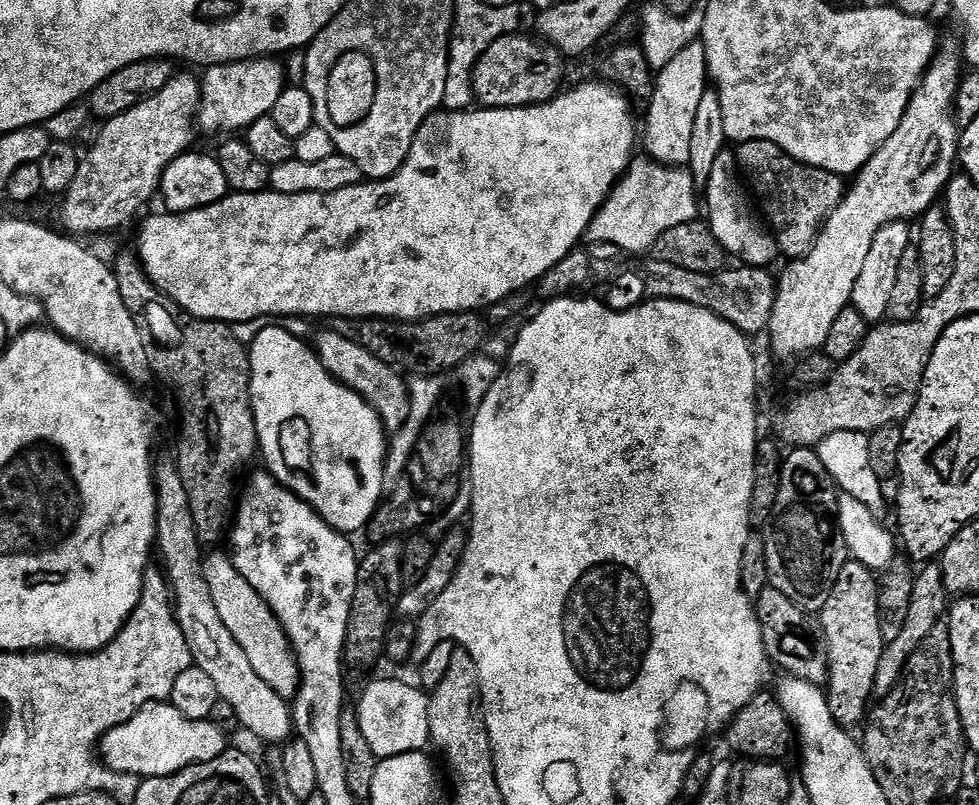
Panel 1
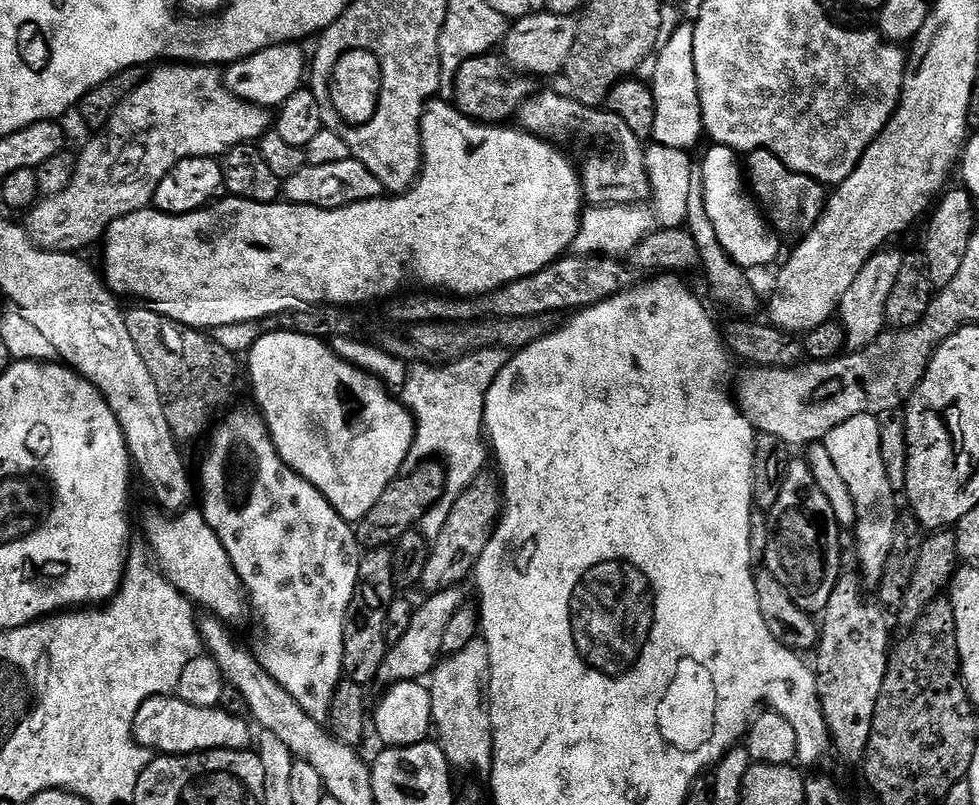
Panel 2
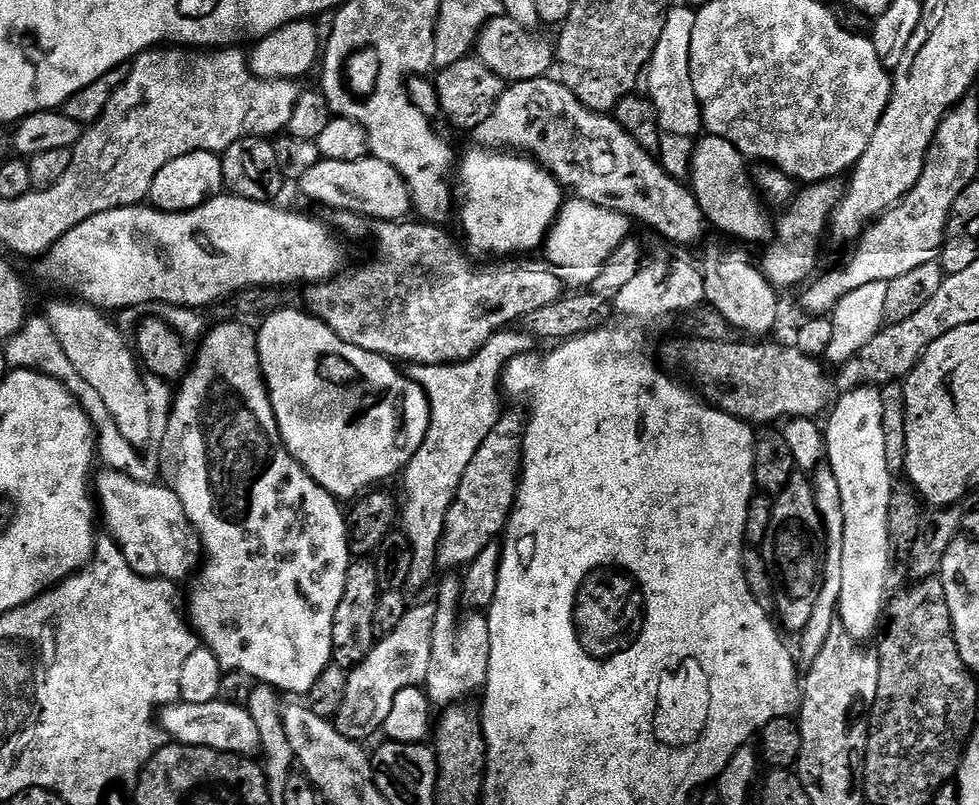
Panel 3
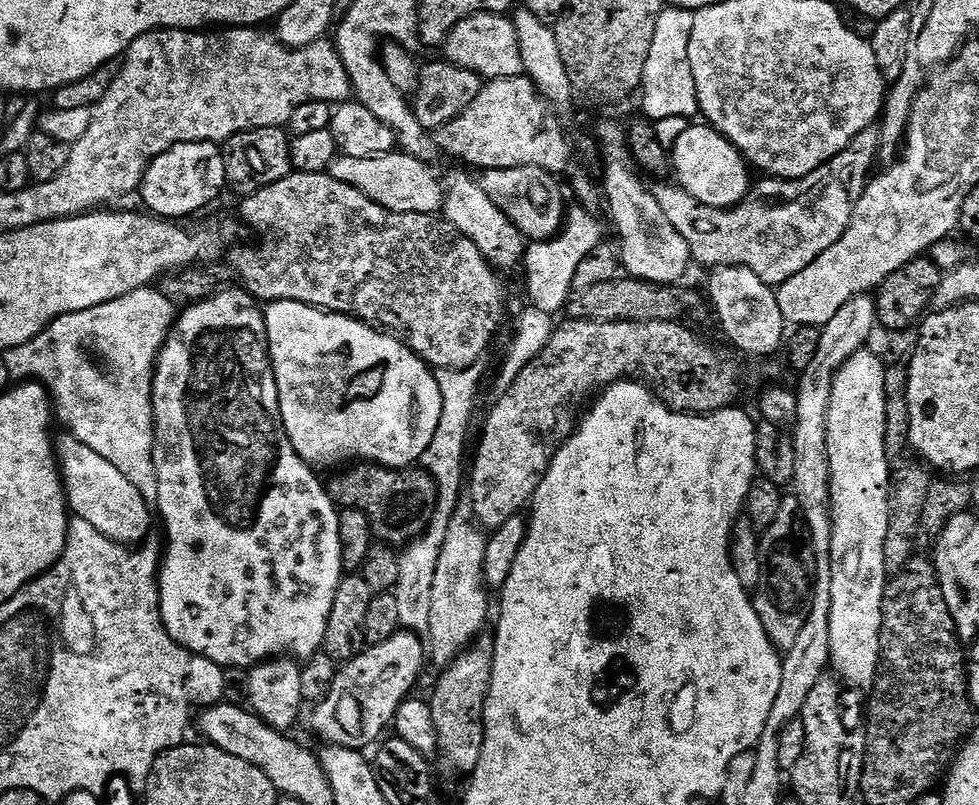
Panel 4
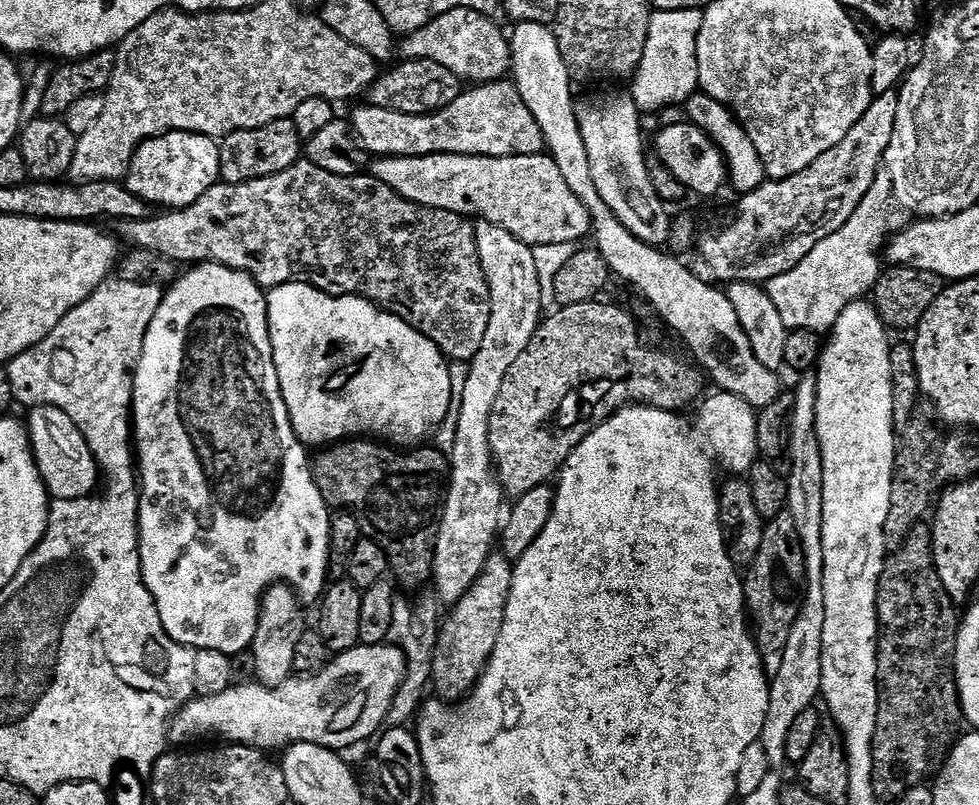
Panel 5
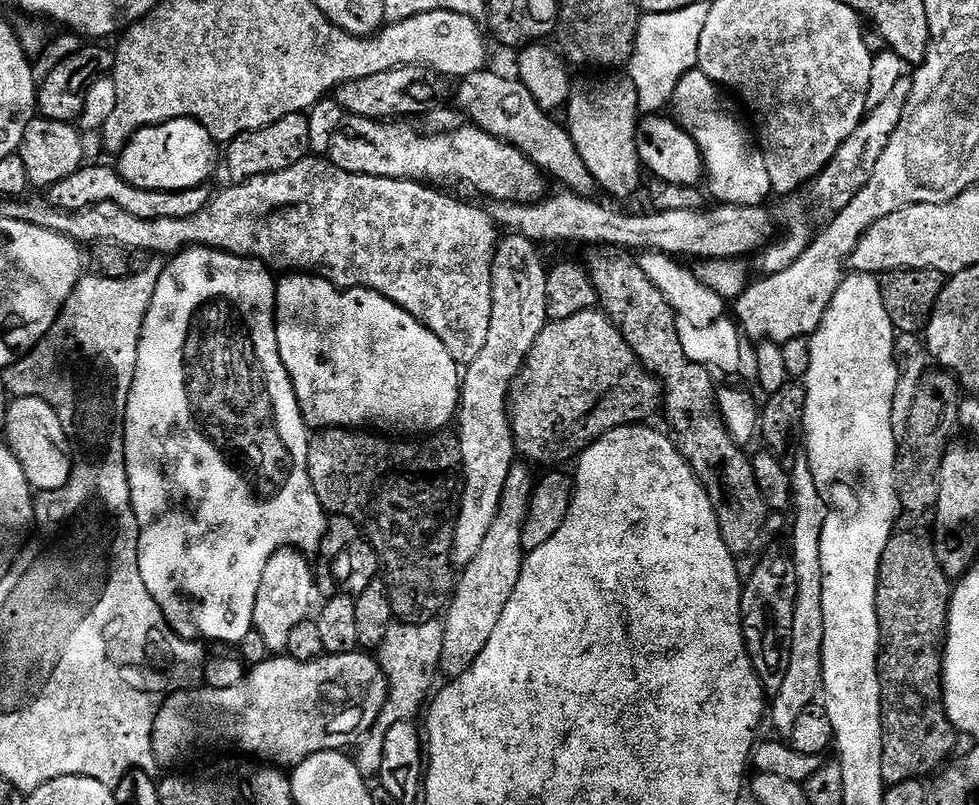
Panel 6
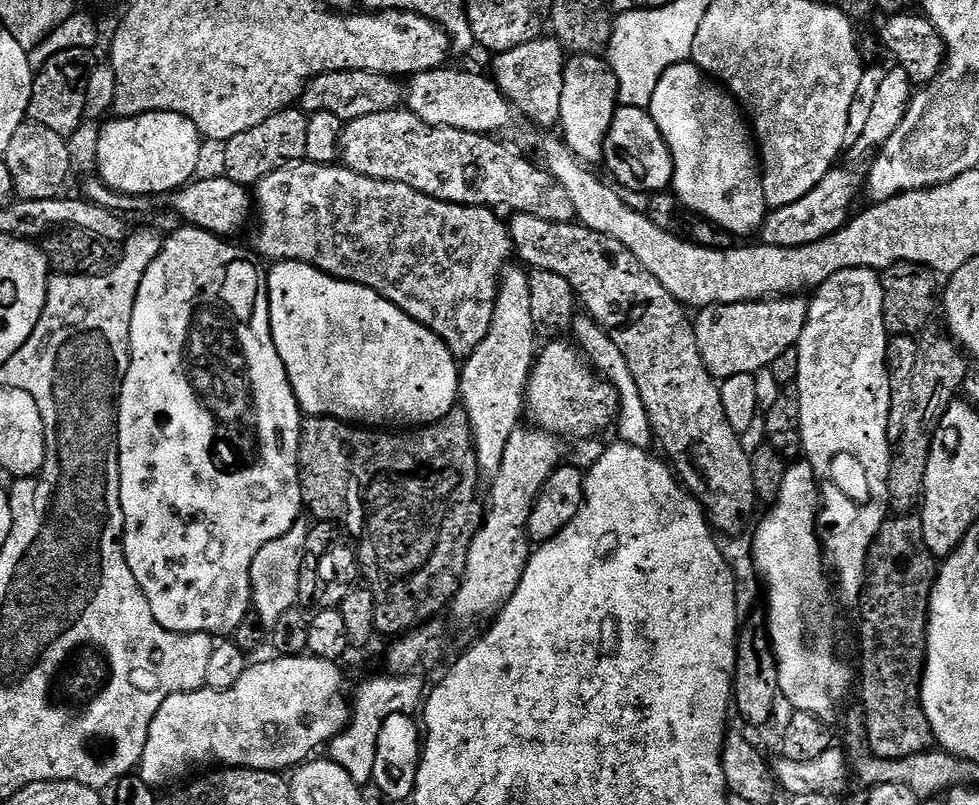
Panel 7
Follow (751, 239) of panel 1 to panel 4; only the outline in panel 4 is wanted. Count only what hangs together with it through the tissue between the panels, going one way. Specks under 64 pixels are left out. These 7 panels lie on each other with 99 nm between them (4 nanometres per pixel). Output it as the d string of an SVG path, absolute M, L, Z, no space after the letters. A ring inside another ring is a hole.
M704 122L693 123L671 145L670 155L675 179L698 202L711 208L735 208L750 195L750 165L721 132Z

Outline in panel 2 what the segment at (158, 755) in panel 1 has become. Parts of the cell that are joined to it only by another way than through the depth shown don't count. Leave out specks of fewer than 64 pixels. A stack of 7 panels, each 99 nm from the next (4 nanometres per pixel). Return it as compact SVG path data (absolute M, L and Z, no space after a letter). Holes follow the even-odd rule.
M172 694L156 696L153 700L147 700L138 710L132 727L136 743L145 750L156 751L156 754L203 754L217 750L247 749L249 721L239 720L222 709L220 706L190 706Z

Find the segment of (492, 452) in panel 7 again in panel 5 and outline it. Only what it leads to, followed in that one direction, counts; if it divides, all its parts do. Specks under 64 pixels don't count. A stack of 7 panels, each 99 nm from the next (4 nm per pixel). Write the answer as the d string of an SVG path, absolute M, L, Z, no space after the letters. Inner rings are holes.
M477 219L475 225L478 258L482 262L482 274L486 274L486 282L490 286L490 326L486 326L486 338L482 338L482 350L478 350L478 354L474 354L474 358L467 365L468 377L464 380L464 393L461 396L459 393L458 396L458 411L455 413L456 441L452 444L452 452L450 451L450 479L440 513L436 553L432 559L432 580L434 585L436 584L437 592L435 595L441 605L448 604L447 606L459 604L464 595L475 586L476 579L483 574L488 557L493 555L502 532L502 517L506 512L506 504L504 508L506 493L500 486L500 479L496 476L492 462L490 414L498 398L498 390L502 390L502 382L506 382L506 374L510 374L510 366L514 366L522 350L530 346L530 338L534 338L542 323L540 312L543 313L546 308L542 302L542 286L539 285L537 267L534 266L532 248L518 238L514 238L510 230L502 230L502 226L494 226L482 219Z

